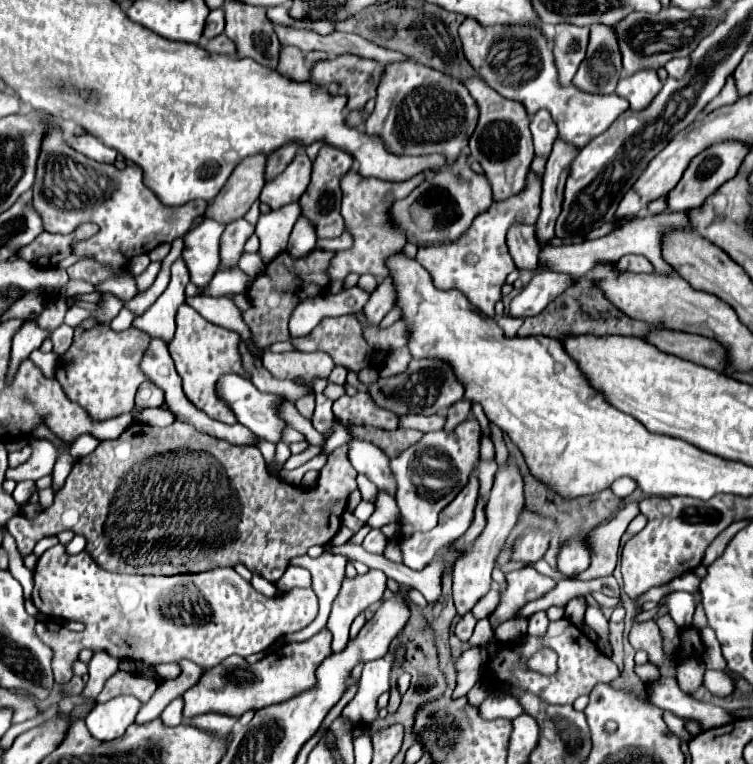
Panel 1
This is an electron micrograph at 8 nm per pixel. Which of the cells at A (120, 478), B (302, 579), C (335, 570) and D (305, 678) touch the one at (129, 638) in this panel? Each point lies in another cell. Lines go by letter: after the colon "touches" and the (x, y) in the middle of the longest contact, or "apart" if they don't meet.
A: touches (151, 574)
B: touches (295, 587)
C: touches (315, 615)
D: touches (225, 659)

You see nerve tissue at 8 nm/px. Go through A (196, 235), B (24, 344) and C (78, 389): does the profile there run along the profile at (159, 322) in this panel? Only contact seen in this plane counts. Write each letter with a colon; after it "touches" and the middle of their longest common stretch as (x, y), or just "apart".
A: touches (186, 268)
B: apart
C: touches (142, 330)

